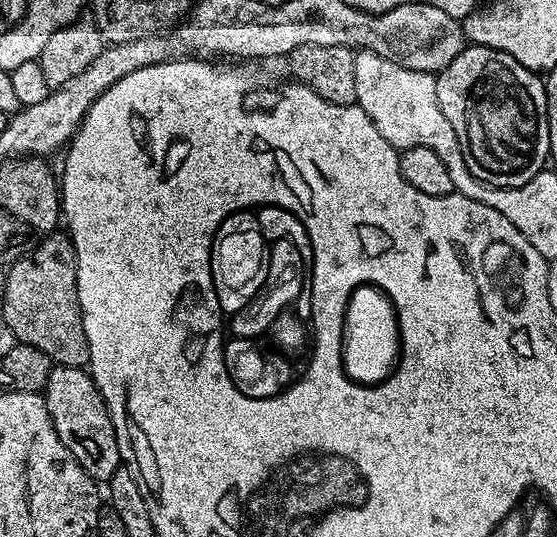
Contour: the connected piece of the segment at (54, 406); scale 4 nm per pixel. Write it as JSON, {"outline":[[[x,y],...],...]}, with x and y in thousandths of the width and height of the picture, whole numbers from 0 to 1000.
{"outline":[[[93,682],[81,723],[81,741],[84,767],[117,836],[131,844],[145,873],[153,873],[163,892],[197,896],[217,866],[210,806],[203,799],[203,784],[196,777],[189,747],[162,696],[147,683]]]}

